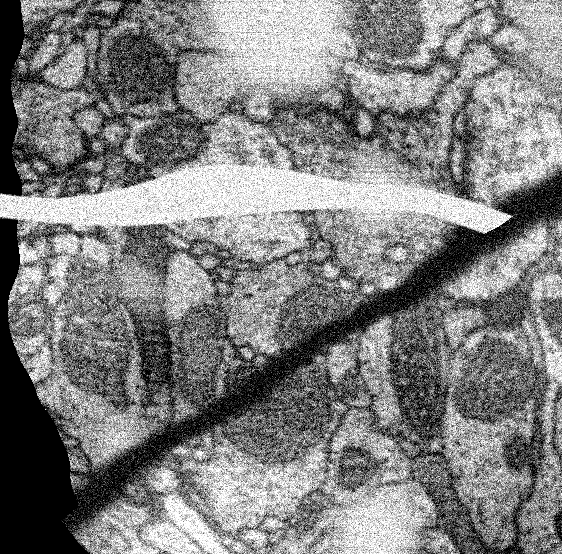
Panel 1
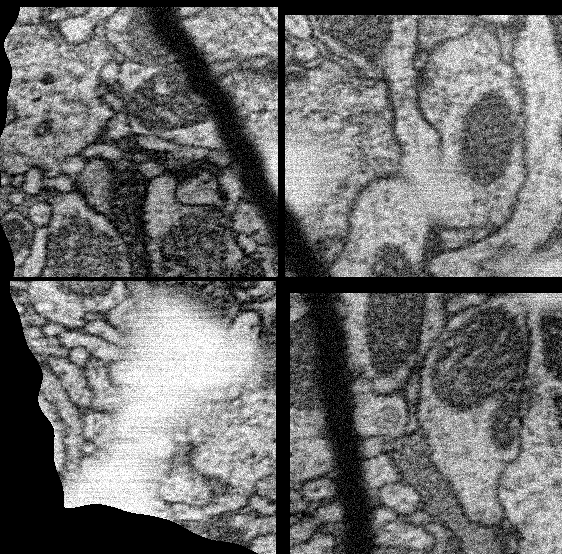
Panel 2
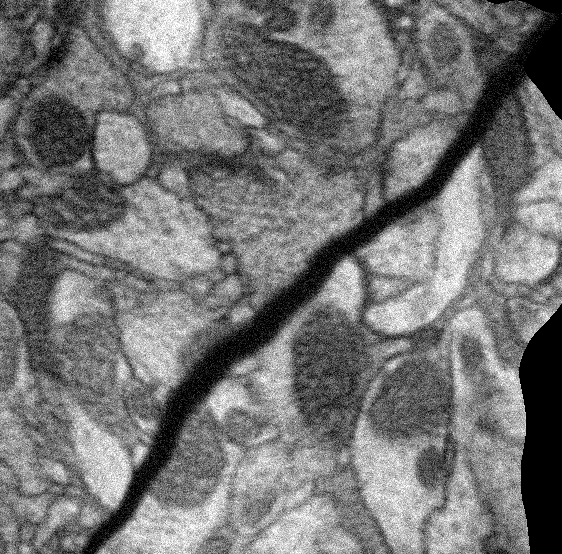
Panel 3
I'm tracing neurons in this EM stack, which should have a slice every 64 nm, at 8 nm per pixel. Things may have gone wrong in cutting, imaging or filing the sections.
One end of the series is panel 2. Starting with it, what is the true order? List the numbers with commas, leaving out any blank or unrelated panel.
2, 3, 1

